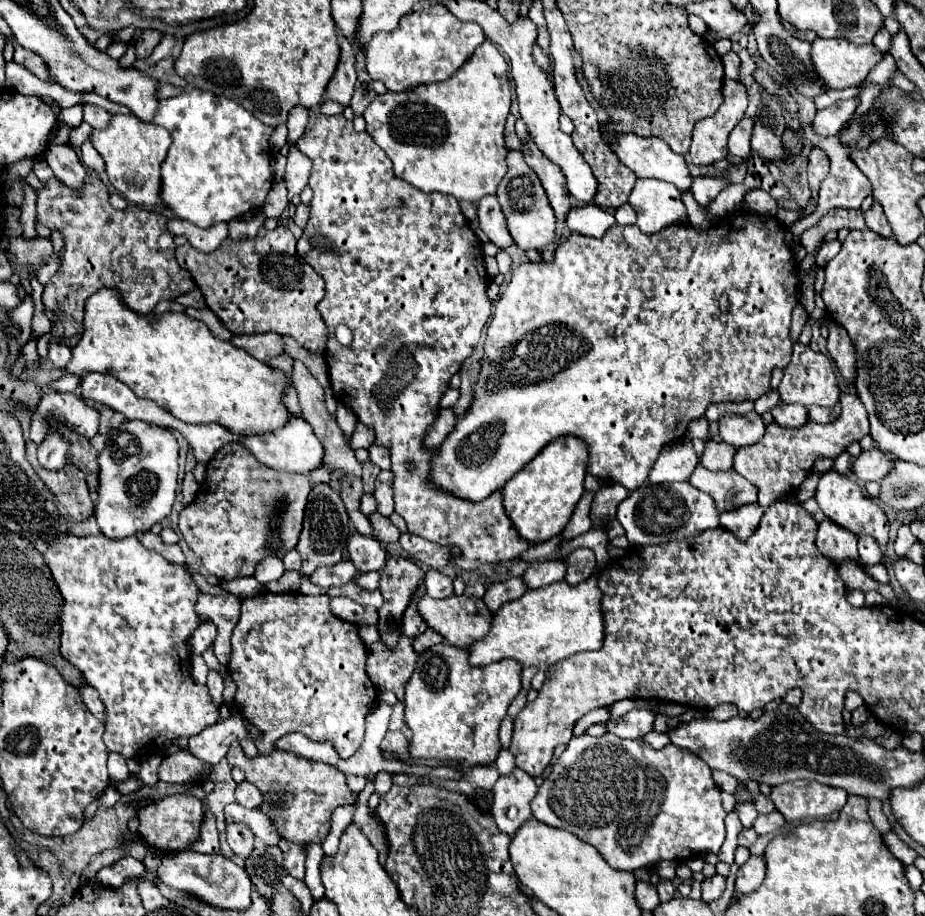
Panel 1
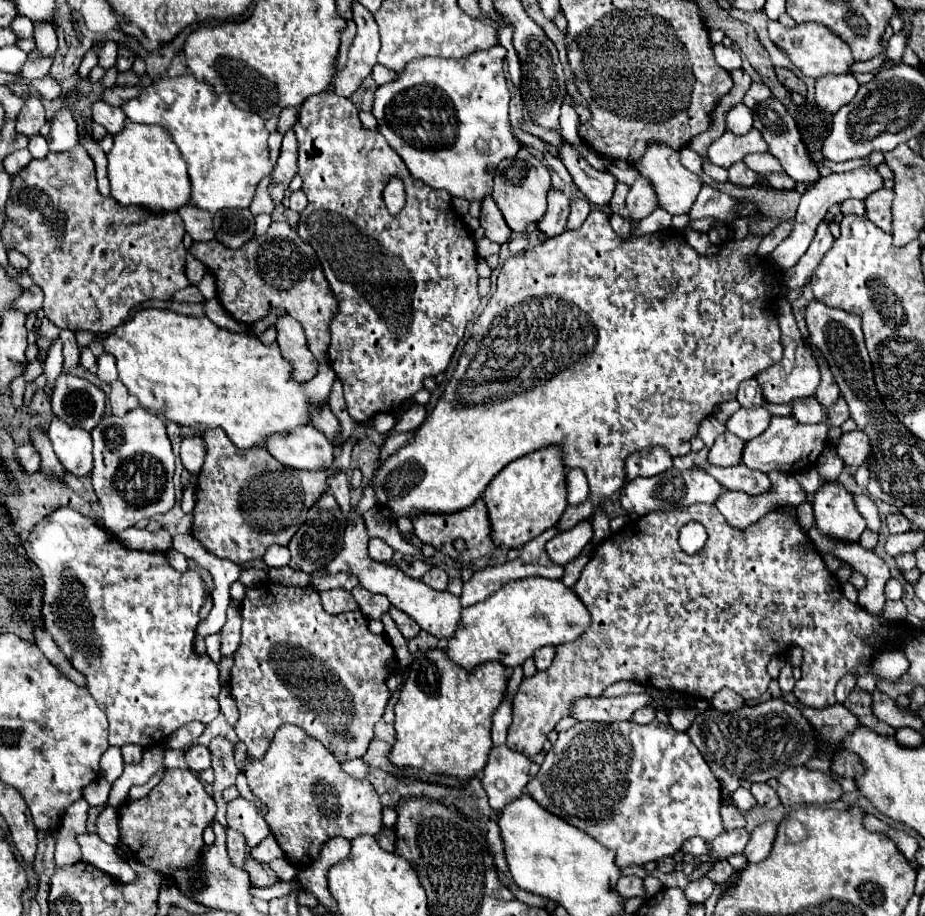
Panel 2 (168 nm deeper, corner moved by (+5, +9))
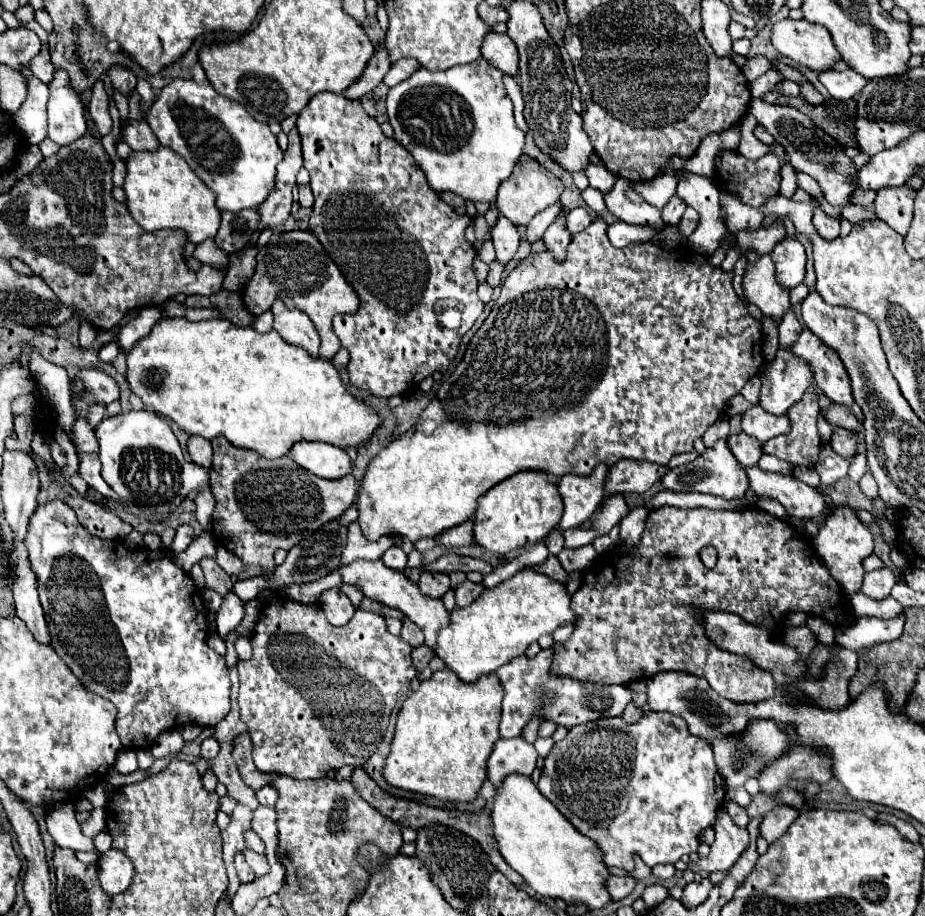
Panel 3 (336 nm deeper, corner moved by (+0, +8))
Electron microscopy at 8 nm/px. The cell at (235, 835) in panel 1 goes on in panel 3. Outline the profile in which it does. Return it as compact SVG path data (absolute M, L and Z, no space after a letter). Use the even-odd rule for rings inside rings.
M236 852L236 856L234 856L234 866L236 866L236 872L238 872L240 882L252 882L252 880L254 880L254 874L252 874L250 866L246 864L242 852Z

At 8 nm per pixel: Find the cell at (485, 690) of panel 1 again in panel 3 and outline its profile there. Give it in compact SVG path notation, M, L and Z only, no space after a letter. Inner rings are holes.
M448 666L436 670L428 680L422 680L398 712L384 778L396 788L448 802L474 800L486 780L486 760L498 740L502 696L504 688L494 672L466 684Z

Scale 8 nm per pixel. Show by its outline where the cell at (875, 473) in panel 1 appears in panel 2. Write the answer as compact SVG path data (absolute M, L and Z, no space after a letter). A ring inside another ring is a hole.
M855 429L851 433L843 433L841 439L837 441L837 455L843 459L847 467L861 467L867 463L867 453L869 453L869 437Z

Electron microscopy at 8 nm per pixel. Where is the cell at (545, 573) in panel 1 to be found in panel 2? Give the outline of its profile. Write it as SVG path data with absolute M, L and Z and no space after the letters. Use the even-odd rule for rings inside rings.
M581 521L573 529L557 533L547 543L547 553L549 553L553 563L567 565L569 561L573 561L581 553L581 549L591 541L591 537L593 537L591 523L589 521Z

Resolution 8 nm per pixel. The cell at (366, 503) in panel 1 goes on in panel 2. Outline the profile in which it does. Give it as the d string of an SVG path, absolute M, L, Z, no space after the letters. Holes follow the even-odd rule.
M351 511L351 519L353 521L345 529L343 551L327 565L325 571L327 573L347 571L347 573L355 575L359 579L361 587L365 587L369 593L385 595L393 607L397 607L399 611L407 613L423 631L435 635L437 639L449 639L449 637L453 637L453 633L457 629L457 621L461 617L461 609L463 609L461 603L459 603L459 597L451 595L449 591L435 591L435 589L427 587L423 581L405 575L403 571L399 571L393 565L373 561L369 557L369 553L367 553L369 537L367 537L367 529L363 525L363 519L355 511Z

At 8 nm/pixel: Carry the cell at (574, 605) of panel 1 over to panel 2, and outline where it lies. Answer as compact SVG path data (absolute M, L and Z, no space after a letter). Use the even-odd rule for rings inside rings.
M525 577L509 581L485 601L463 609L455 635L447 639L445 653L455 665L469 671L489 661L517 667L543 645L557 647L561 643L575 641L583 635L589 623L591 617L573 589L555 579Z

